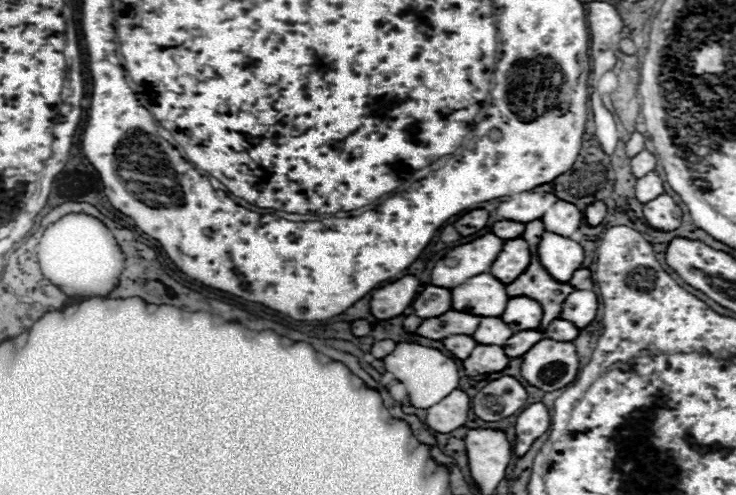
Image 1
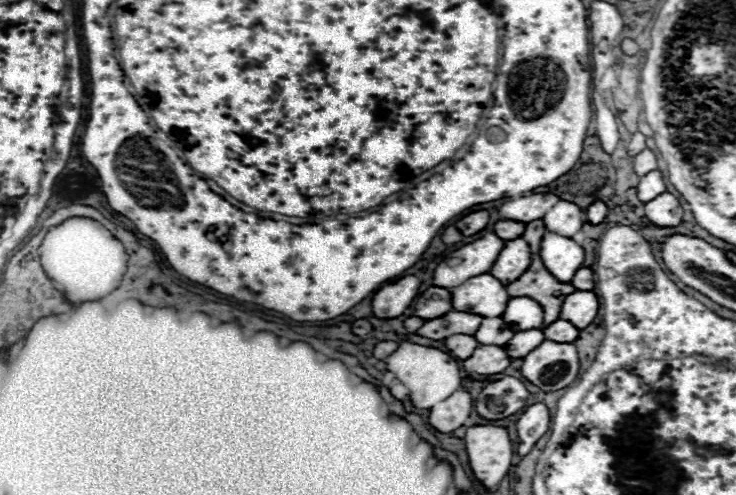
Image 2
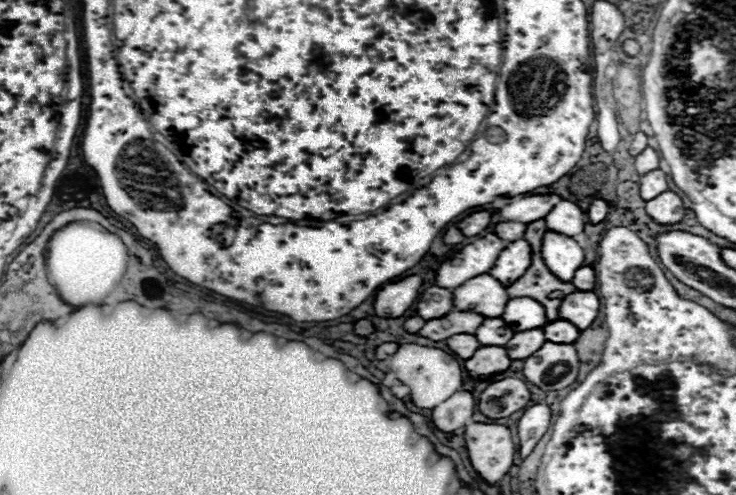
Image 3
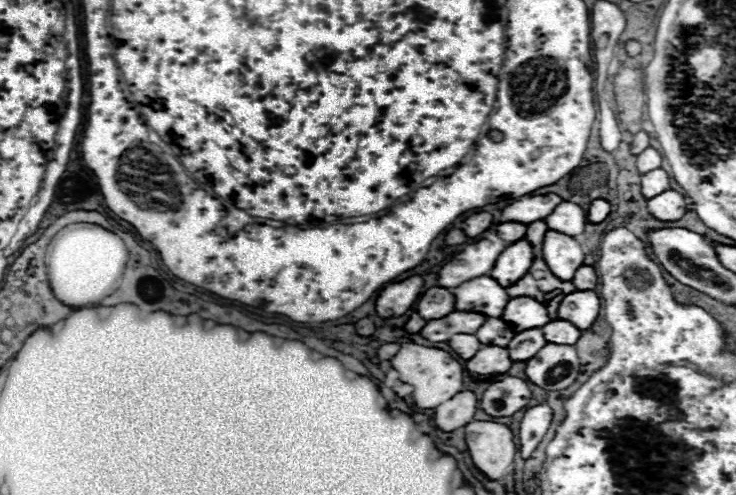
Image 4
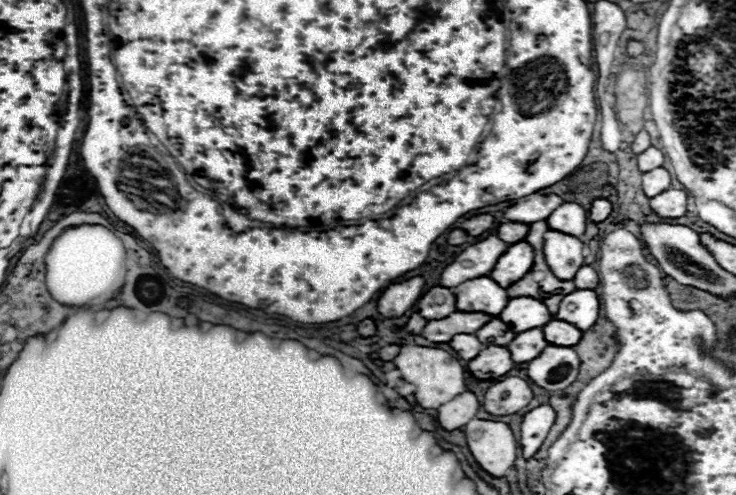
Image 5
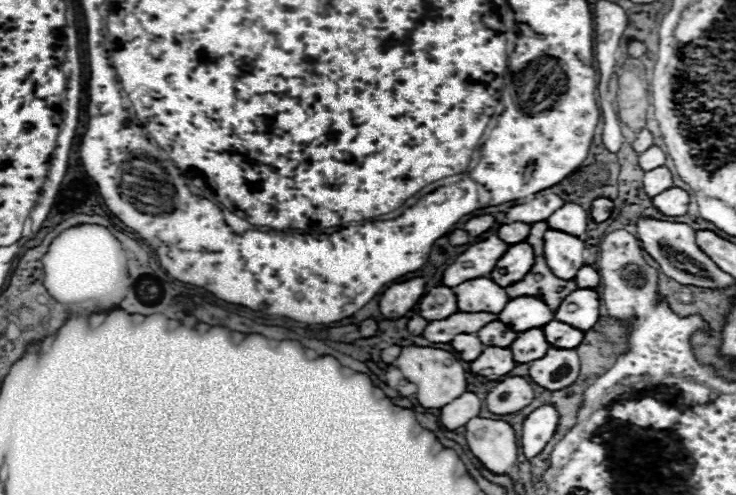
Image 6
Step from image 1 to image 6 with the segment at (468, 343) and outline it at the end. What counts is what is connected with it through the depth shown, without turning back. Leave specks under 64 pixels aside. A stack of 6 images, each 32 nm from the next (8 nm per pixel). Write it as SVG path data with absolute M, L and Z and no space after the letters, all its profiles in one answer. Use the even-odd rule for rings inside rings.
M458 334L450 344L460 354L460 358L466 362L472 362L486 348L474 334Z

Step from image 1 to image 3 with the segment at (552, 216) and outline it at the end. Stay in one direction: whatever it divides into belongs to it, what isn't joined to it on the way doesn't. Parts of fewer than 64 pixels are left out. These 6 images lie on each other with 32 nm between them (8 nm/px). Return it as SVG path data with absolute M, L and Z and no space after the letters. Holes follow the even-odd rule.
M560 202L556 204L556 208L552 208L552 212L548 212L548 216L544 216L546 228L564 236L576 236L584 230L586 224L586 212L576 206L574 202Z

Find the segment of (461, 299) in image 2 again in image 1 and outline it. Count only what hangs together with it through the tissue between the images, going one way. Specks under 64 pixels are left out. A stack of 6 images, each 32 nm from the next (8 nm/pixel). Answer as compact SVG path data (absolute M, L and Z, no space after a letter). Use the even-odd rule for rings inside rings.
M480 274L450 290L452 308L476 312L476 316L500 316L506 308L506 286L490 274Z

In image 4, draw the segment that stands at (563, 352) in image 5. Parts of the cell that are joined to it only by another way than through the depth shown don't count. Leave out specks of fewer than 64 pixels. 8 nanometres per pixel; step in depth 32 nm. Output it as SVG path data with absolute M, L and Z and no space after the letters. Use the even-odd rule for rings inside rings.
M548 342L536 356L526 362L526 376L542 390L564 390L578 376L580 360L570 344Z

